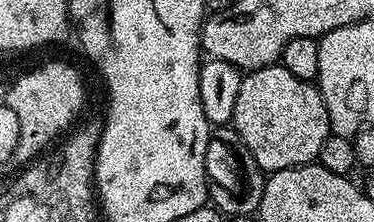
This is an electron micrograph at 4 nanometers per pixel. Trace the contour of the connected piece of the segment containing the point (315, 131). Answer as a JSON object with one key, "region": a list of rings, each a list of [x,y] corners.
{"region":[[[281,63],[250,70],[244,76],[231,121],[235,134],[242,139],[245,147],[249,147],[249,155],[253,155],[253,159],[267,175],[298,165],[312,164],[319,156],[321,143],[325,143],[325,139],[332,134],[329,111],[325,107],[325,99],[319,94],[318,84],[297,79],[297,75],[285,71]]]}

